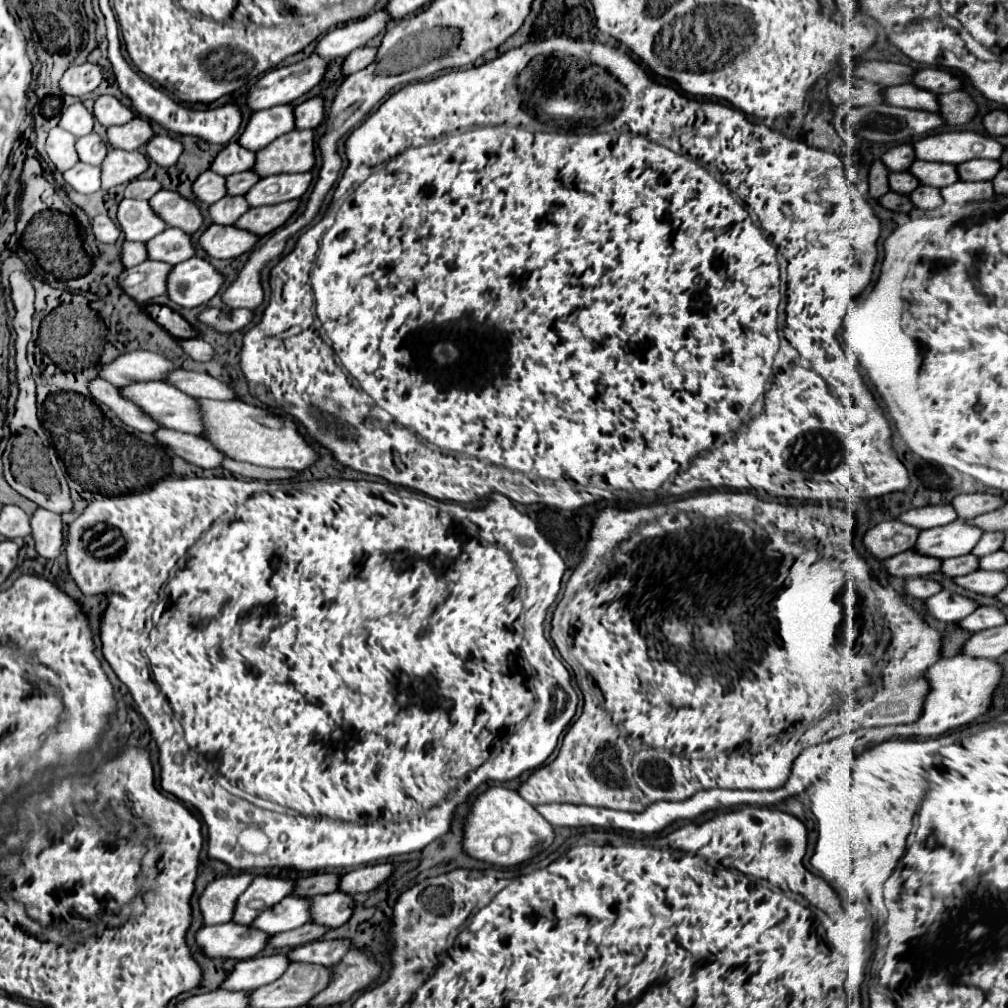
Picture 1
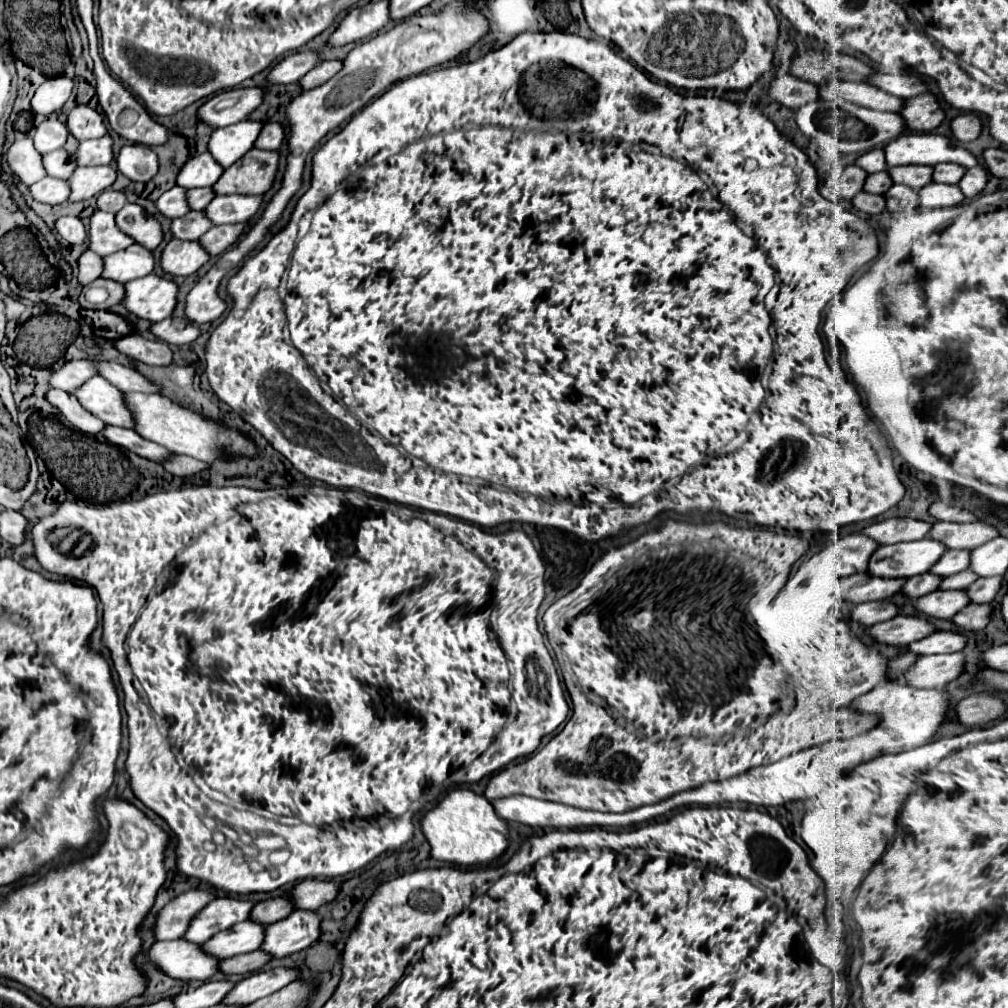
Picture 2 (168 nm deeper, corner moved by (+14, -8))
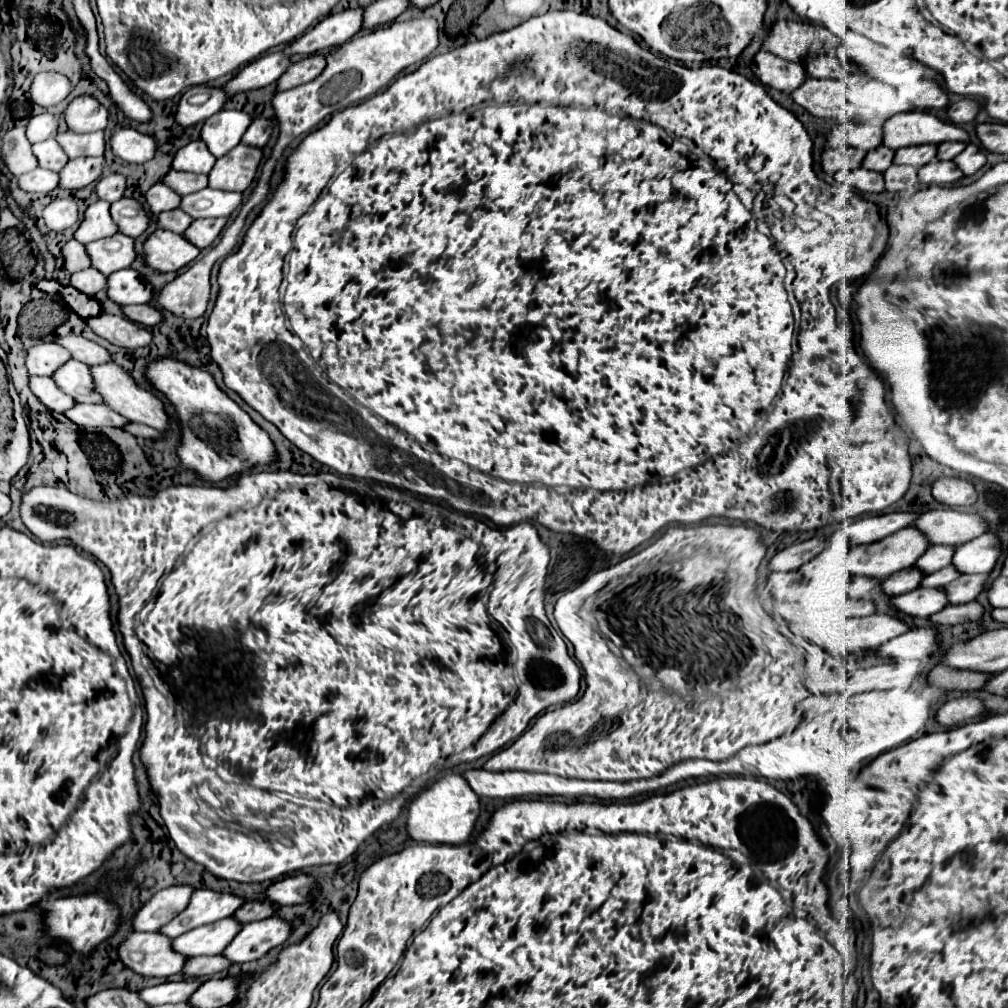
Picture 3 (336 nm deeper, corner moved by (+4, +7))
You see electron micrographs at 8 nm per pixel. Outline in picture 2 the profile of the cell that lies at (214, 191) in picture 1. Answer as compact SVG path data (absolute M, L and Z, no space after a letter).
M172 187L170 191L166 191L160 199L158 199L158 211L170 219L176 219L176 217L182 217L190 211L188 203L186 203L186 191L184 187Z

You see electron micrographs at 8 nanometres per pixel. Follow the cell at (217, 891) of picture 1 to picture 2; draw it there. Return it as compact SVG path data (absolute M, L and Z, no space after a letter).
M190 889L176 899L172 899L160 913L158 913L158 923L156 923L156 939L158 941L170 941L170 939L180 939L184 937L186 929L190 927L194 915L206 907L214 899L214 893L202 891L202 889Z

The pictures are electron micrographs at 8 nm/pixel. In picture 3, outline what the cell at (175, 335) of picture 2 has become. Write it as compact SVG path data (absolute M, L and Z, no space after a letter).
M122 306L122 312L124 316L128 316L128 320L134 320L136 324L142 324L142 326L154 326L162 320L160 312L154 308L154 306Z

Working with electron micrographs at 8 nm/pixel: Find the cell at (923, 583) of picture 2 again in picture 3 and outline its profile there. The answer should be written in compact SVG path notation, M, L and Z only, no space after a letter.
M906 568L900 570L896 574L890 574L888 578L884 578L878 586L878 590L886 596L900 596L904 592L912 592L920 586L924 574L920 574L916 568Z

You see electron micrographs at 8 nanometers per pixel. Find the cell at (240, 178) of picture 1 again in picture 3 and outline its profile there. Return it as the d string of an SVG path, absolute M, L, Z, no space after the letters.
M170 170L170 172L162 178L162 184L168 184L168 188L172 188L172 190L178 192L180 196L184 196L184 194L192 194L192 192L198 192L198 190L206 188L206 186L208 186L208 178L206 178L206 176L188 174L188 172Z

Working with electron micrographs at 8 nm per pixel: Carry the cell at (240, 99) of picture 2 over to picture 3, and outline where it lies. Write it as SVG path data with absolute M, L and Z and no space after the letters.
M194 86L186 90L178 102L174 122L182 128L204 122L208 116L222 110L228 94L222 88L208 88L208 86Z

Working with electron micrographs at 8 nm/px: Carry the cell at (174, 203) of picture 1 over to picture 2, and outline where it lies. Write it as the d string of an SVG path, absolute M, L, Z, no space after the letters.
M128 203L124 205L118 213L116 213L116 223L118 227L130 235L136 243L148 247L148 249L156 249L162 241L162 225L156 217L148 215L140 205L136 203Z

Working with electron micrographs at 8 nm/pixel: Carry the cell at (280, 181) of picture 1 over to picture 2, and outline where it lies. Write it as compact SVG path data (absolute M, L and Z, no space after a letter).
M218 195L206 207L206 217L214 225L250 221L264 207L264 195Z

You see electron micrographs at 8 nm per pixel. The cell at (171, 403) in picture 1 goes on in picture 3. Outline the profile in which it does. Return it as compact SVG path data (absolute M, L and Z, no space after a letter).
M68 360L50 378L62 392L72 396L76 402L100 404L100 396L94 392L90 368L86 364L78 360Z

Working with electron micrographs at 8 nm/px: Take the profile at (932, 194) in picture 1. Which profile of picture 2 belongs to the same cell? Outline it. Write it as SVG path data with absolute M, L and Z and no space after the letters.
M892 185L886 195L888 211L914 211L918 209L918 193L906 185Z

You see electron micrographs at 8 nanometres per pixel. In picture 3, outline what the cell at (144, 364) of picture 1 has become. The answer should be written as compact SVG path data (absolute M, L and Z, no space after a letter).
M40 342L26 350L26 370L30 376L50 376L66 360L70 360L70 354L52 342Z

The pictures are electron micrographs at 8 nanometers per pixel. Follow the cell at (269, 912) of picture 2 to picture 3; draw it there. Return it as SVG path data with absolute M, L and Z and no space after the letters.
M244 902L234 914L232 918L234 920L240 920L242 924L248 924L248 922L254 922L254 920L264 920L264 918L270 918L274 912L276 912L276 904L270 904L270 902Z

